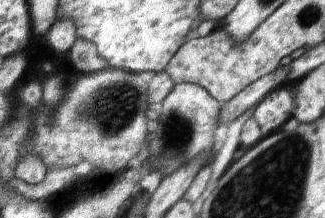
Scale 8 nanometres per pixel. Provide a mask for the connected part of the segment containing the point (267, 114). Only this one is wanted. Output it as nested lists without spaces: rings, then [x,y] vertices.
[[[287,86],[271,90],[256,104],[253,118],[257,121],[261,136],[269,136],[279,131],[282,126],[295,116],[296,99]]]

